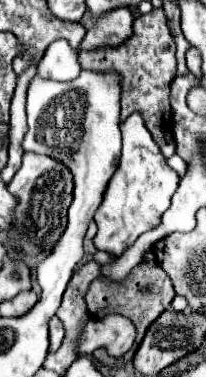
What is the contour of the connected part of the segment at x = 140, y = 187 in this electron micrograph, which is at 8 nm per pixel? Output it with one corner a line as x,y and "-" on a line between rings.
132,113
126,121
120,123
122,131
122,155
118,169
114,171
108,187
104,191
104,201
94,215
98,233
94,237
96,249
122,255
142,233
160,225
162,213
170,207
170,199
178,187
178,173
168,167
166,157
160,153
160,147
146,129
142,117

